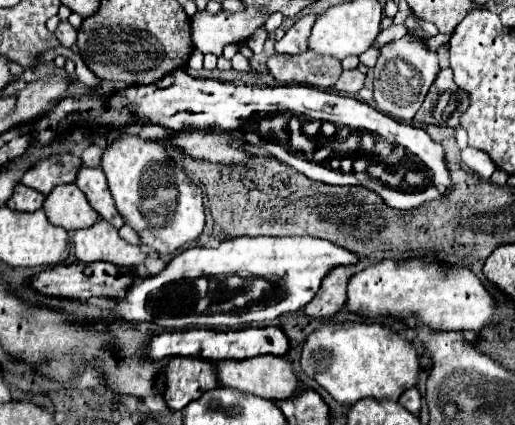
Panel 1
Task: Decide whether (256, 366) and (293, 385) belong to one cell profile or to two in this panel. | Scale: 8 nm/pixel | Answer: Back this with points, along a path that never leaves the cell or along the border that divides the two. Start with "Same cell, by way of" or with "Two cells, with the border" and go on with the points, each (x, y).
Same cell, by way of (289, 385)

